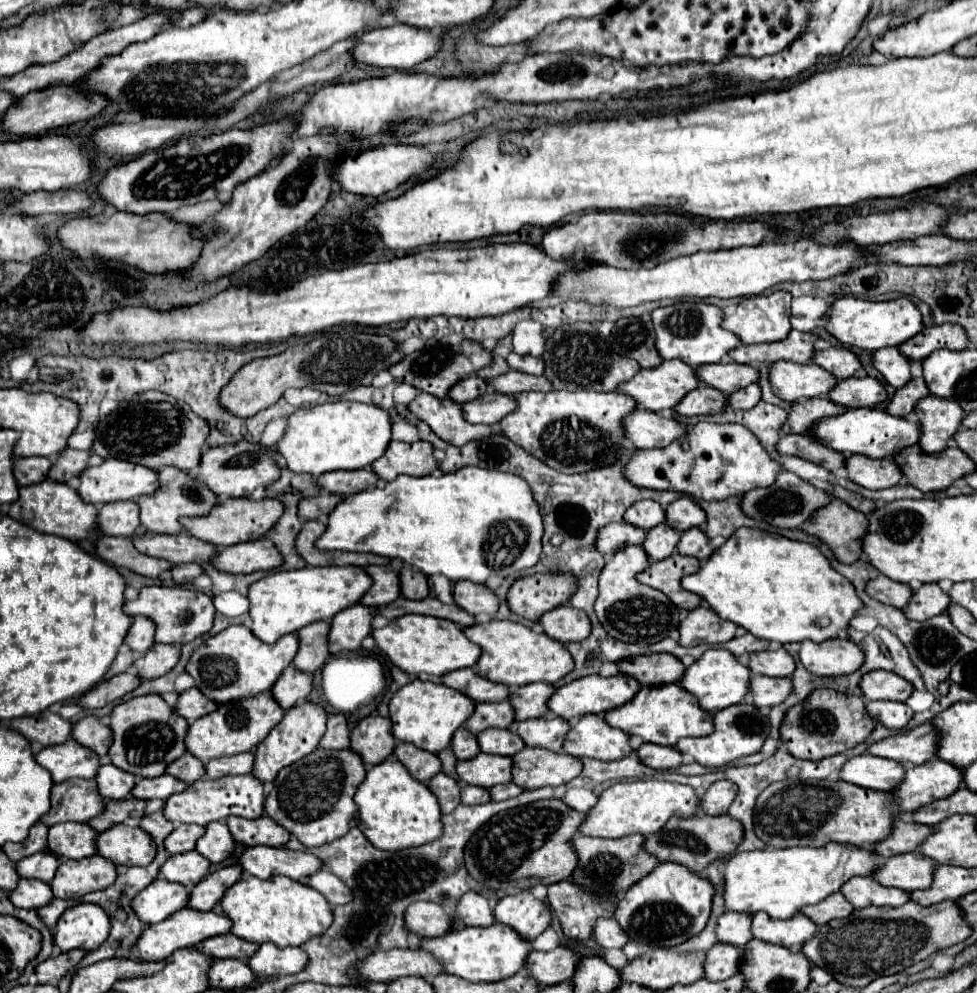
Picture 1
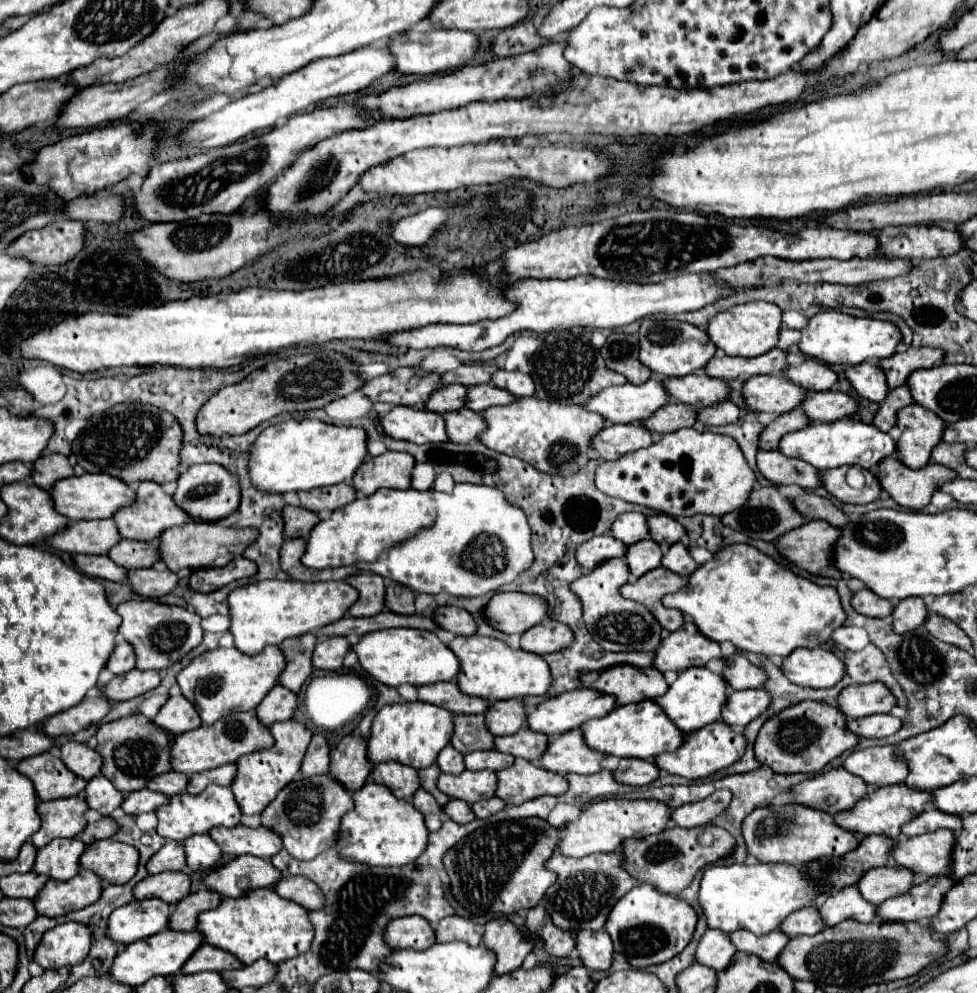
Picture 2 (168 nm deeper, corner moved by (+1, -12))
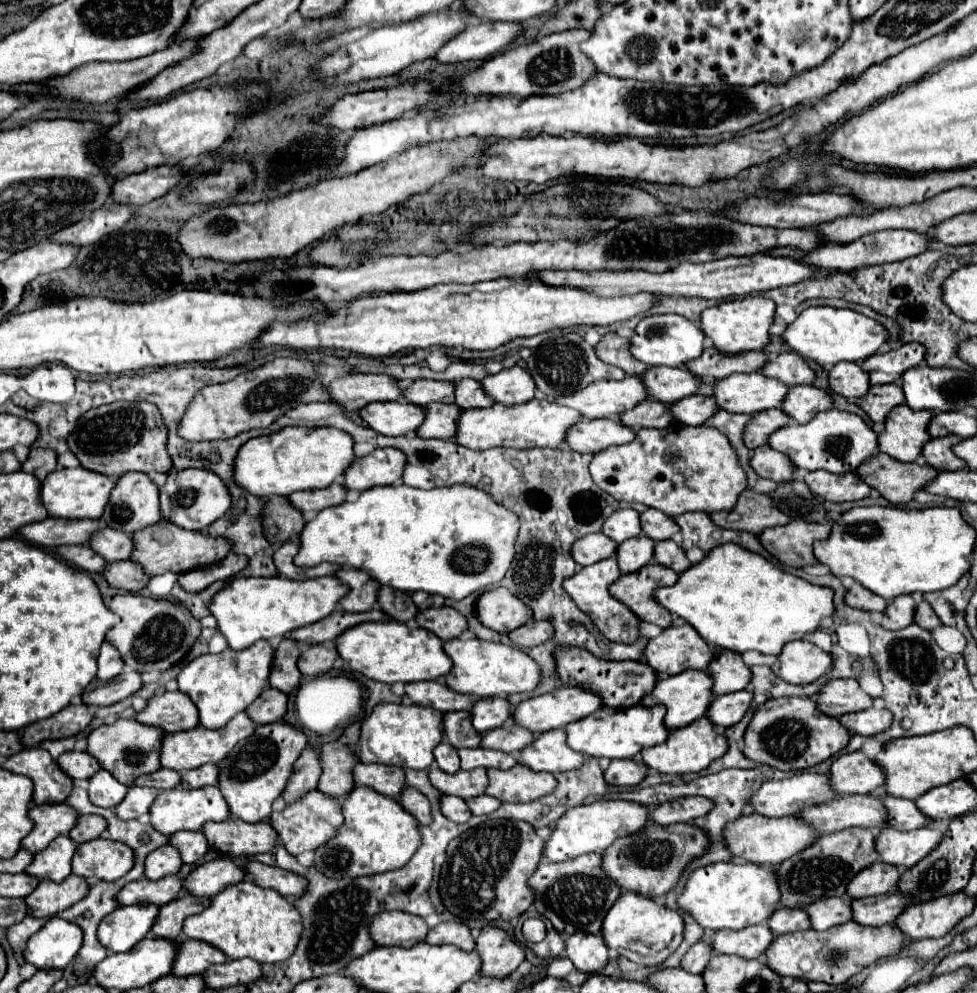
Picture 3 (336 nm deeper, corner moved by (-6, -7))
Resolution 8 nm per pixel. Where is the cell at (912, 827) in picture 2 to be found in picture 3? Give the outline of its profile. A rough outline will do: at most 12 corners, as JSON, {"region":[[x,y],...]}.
{"region":[[882,795],[888,825],[898,831],[930,823],[908,799]]}

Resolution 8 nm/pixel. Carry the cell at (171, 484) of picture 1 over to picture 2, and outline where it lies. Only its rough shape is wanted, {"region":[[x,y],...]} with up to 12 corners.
{"region":[[157,482],[113,520],[123,538],[155,540],[191,516]]}

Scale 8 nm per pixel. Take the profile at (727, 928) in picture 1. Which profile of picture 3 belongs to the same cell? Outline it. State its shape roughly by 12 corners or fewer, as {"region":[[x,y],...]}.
{"region":[[698,941],[680,961],[680,969],[702,973],[712,955]]}

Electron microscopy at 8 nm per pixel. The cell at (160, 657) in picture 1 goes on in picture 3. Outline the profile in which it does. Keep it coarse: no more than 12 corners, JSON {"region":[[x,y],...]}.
{"region":[[130,671],[110,681],[90,681],[84,705],[106,707],[142,687]]}

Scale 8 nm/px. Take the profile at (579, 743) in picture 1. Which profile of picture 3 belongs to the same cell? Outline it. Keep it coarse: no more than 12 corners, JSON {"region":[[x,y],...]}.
{"region":[[564,729],[536,735],[518,763],[557,775],[578,769],[584,755],[564,745]]}

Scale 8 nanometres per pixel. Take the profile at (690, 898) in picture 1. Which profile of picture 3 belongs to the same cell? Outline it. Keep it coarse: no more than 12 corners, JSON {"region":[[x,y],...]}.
{"region":[[622,893],[602,923],[608,949],[658,965],[682,917]]}

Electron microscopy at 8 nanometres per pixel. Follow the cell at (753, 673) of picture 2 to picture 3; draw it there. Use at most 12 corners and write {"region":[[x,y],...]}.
{"region":[[714,649],[708,665],[712,693],[748,687],[748,667],[738,653]]}

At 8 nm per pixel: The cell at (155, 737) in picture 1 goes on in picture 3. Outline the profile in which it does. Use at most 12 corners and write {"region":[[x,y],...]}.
{"region":[[116,719],[86,753],[132,787],[160,767],[160,729]]}

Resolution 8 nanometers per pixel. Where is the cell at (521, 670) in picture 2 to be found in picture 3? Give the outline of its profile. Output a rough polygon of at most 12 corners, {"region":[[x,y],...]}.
{"region":[[452,639],[446,685],[508,697],[540,681],[536,661],[510,645]]}

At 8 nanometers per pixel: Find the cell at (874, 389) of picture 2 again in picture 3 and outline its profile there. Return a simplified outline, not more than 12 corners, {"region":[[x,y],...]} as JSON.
{"region":[[842,361],[828,371],[828,387],[852,401],[868,391],[868,373]]}

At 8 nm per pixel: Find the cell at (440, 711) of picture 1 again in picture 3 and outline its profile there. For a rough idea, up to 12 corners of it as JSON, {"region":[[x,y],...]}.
{"region":[[380,703],[360,727],[360,763],[428,769],[440,713]]}

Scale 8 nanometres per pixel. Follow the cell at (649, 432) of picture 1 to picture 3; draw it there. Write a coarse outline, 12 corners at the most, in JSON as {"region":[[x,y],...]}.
{"region":[[612,419],[580,421],[564,443],[596,453],[632,441],[634,431]]}

